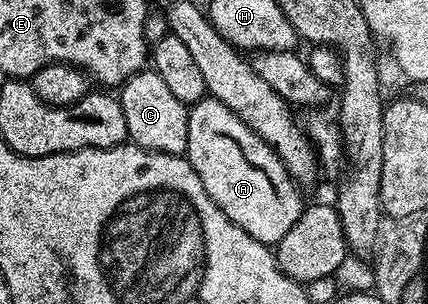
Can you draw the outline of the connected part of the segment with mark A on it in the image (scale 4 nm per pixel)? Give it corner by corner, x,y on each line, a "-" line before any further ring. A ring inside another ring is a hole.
205,95
188,110
187,159
194,167
206,195
246,235
275,247
298,223
306,208
301,186
288,174
282,159
226,103

